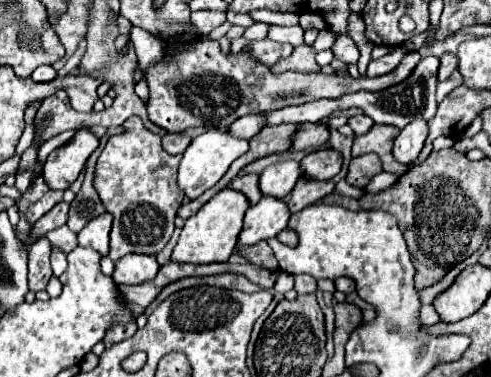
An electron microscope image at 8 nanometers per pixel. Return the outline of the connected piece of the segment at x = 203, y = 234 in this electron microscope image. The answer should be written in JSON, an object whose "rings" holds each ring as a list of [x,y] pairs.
{"rings":[[[223,188],[221,192],[217,192],[207,204],[203,204],[203,208],[199,208],[197,214],[185,220],[185,226],[181,230],[181,236],[173,250],[171,260],[191,262],[191,264],[227,262],[235,250],[237,236],[243,228],[243,216],[247,208],[249,208],[249,200],[247,196],[243,196],[243,192],[235,192],[233,188]]]}

